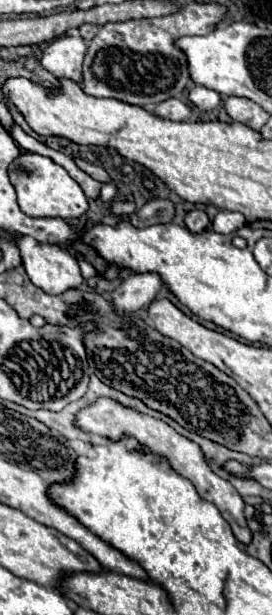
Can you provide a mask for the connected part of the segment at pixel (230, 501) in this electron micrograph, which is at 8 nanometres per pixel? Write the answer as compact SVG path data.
M99 398L95 404L83 408L83 410L77 414L77 424L79 424L79 428L83 428L83 430L89 432L89 434L101 436L101 438L109 438L109 440L113 440L113 442L123 440L123 438L135 438L137 444L141 446L141 452L149 452L149 454L153 454L153 456L157 456L157 458L167 458L167 464L171 466L171 470L175 470L179 476L187 478L187 480L195 486L197 494L199 494L203 500L215 504L215 506L219 508L219 512L223 514L223 518L231 524L235 538L237 538L243 546L249 546L253 534L251 534L251 530L249 530L249 526L247 526L247 520L245 520L245 516L243 516L243 506L245 506L245 504L243 504L241 496L235 492L235 488L233 488L227 480L219 478L217 474L213 474L213 472L209 470L209 466L207 466L207 462L203 460L203 454L201 454L201 450L199 450L199 446L197 446L195 442L183 438L181 434L177 434L177 432L175 432L171 426L167 426L165 422L155 420L155 418L151 418L151 416L145 416L145 414L141 414L141 412L135 412L135 410L131 410L131 408L125 408L125 406L121 406L121 404L117 404L115 400L109 400L109 398Z

